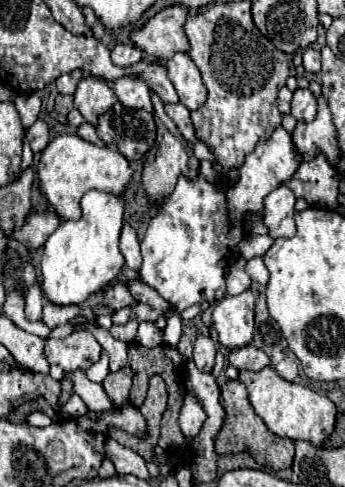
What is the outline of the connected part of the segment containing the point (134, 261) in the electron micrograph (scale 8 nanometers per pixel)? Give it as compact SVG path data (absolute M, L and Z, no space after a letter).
M123 224L121 228L121 238L119 238L119 250L125 258L125 264L129 270L137 272L141 268L141 252L139 252L139 240L137 240L137 232L129 226Z

